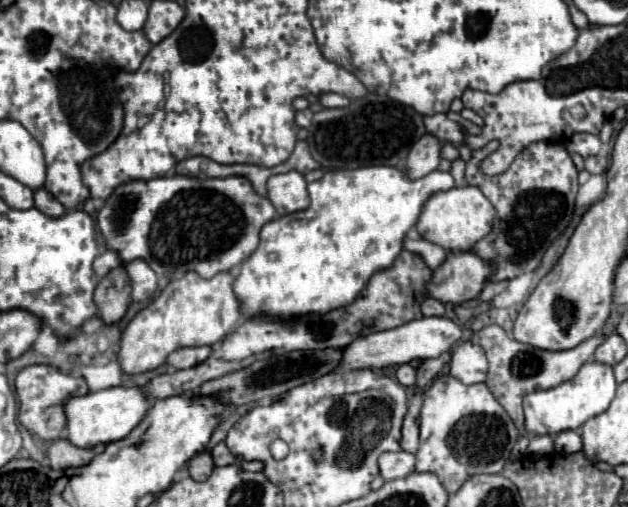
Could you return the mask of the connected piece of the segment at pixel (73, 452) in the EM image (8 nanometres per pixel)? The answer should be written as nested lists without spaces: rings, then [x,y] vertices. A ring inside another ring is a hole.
[[[57,439],[51,443],[47,457],[51,457],[51,461],[49,461],[51,469],[63,471],[69,467],[83,467],[83,465],[91,463],[95,455],[103,453],[103,449],[105,449],[105,445],[97,445],[95,449],[75,449],[69,441]]]

